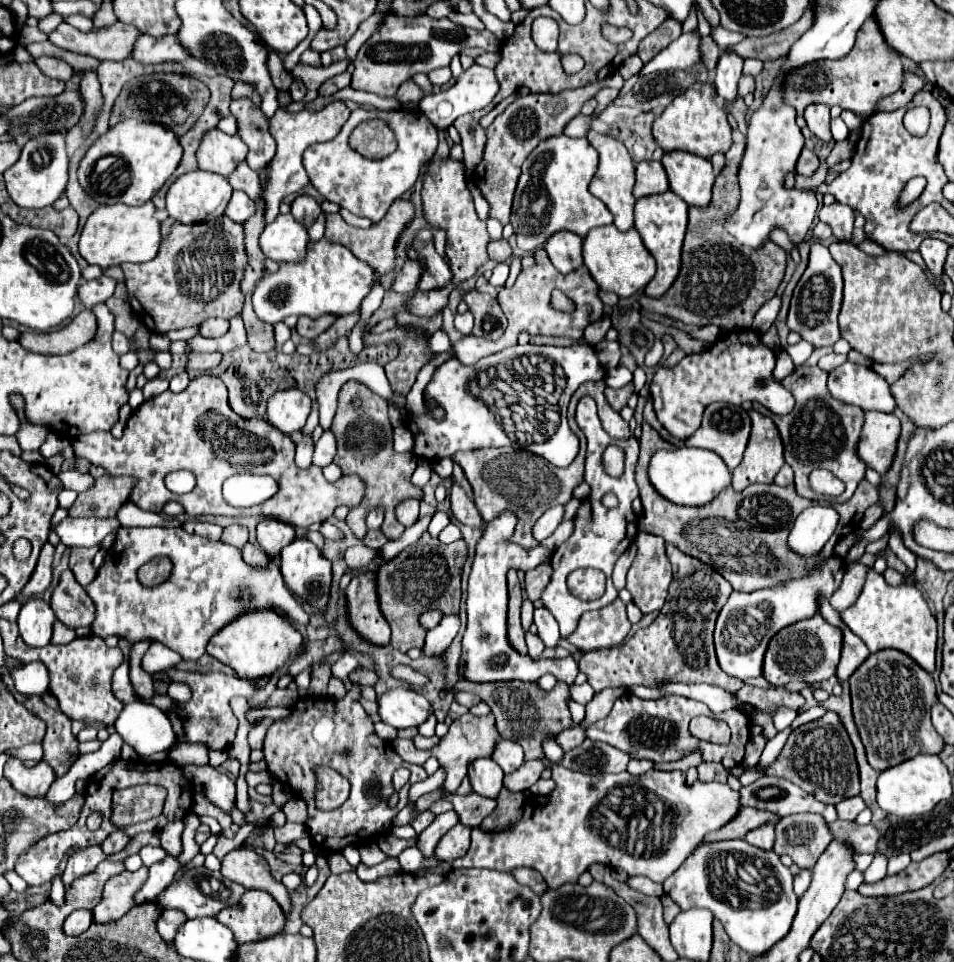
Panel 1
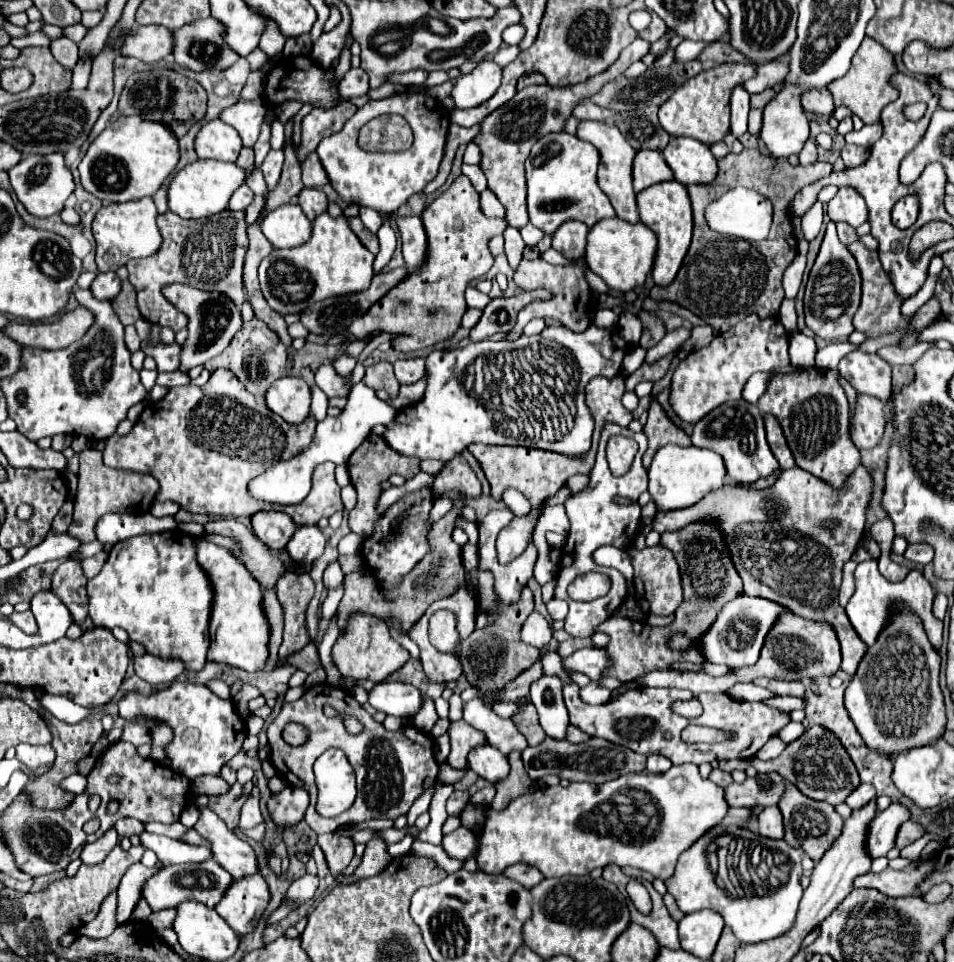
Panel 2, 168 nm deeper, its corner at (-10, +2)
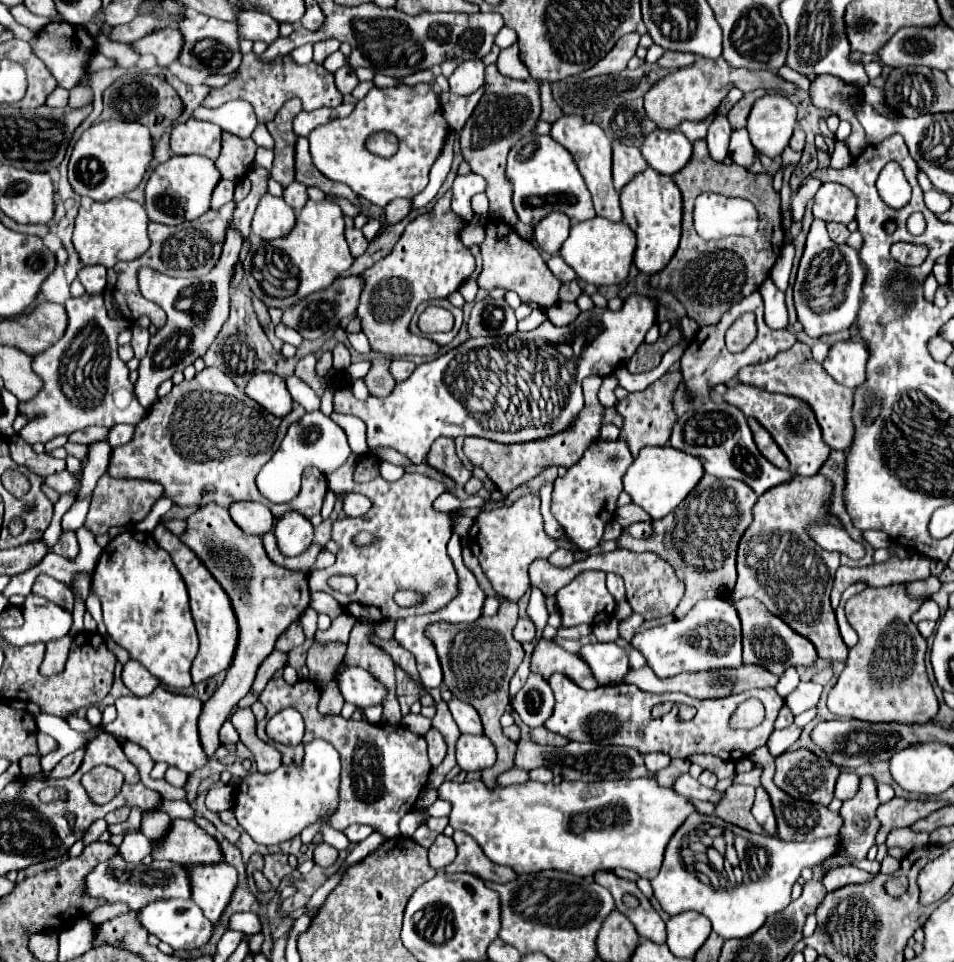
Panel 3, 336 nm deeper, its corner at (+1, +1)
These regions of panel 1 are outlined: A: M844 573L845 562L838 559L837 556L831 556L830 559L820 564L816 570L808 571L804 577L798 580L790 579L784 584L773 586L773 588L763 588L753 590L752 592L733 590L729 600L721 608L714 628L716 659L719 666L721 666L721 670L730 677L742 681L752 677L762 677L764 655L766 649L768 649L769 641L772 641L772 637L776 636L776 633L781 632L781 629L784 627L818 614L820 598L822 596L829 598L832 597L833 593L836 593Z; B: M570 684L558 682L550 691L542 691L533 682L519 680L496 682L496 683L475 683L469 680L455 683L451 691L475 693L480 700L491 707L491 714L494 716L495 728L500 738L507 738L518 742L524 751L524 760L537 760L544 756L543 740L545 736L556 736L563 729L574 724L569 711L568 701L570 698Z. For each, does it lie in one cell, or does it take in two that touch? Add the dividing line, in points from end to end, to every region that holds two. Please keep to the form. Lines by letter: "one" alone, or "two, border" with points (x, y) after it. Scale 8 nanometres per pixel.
A: one
B: one

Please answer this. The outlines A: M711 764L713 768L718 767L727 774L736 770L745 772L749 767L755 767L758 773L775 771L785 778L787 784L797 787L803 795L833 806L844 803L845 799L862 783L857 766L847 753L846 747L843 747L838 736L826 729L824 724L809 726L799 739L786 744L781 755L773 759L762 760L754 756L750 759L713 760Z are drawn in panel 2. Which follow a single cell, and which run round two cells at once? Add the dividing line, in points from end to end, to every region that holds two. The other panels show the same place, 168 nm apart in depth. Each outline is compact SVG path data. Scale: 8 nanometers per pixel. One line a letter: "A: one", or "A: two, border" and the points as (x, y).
A: one

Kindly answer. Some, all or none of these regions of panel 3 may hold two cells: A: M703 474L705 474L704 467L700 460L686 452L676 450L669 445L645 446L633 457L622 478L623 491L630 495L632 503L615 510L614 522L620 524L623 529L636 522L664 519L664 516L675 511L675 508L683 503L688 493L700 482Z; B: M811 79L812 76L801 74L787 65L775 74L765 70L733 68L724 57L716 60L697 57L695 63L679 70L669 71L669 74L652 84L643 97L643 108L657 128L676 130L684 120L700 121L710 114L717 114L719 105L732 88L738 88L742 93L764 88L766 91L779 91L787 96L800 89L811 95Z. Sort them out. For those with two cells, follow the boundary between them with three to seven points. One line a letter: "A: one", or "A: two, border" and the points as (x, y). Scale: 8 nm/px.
A: two, border (632, 503), (641, 507), (652, 520)
B: two, border (776, 74), (793, 83), (797, 88)

